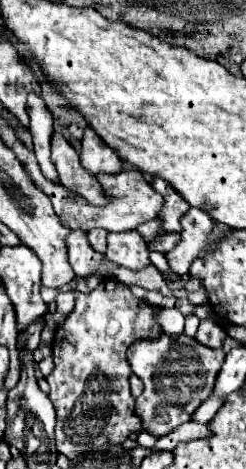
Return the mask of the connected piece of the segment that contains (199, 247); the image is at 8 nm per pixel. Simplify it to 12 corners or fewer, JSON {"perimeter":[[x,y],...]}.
{"perimeter":[[191,207],[181,217],[181,241],[167,253],[177,275],[209,251],[215,221]]}

